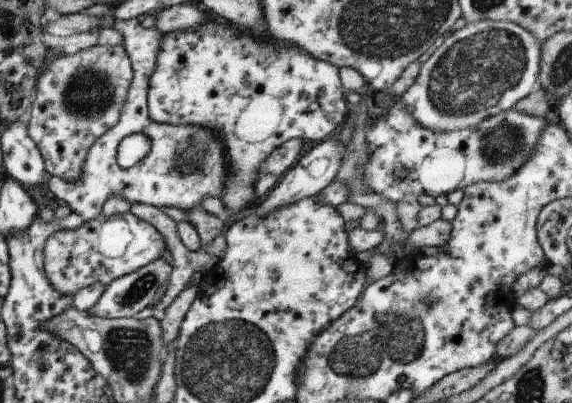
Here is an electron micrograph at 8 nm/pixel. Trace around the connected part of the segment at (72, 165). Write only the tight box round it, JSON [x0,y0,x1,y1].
[26,45,133,183]

